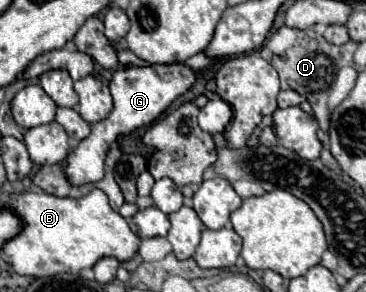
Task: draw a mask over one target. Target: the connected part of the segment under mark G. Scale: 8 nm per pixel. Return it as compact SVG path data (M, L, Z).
M152 65L152 67L120 67L112 73L110 79L110 93L114 99L114 109L110 115L98 123L92 125L92 133L88 139L76 143L68 157L64 159L64 173L68 173L68 181L72 185L84 185L84 183L96 183L100 177L104 177L104 159L110 149L110 145L120 137L120 135L130 135L138 127L150 125L156 121L168 107L170 103L186 93L196 81L196 75L190 67L186 65Z

